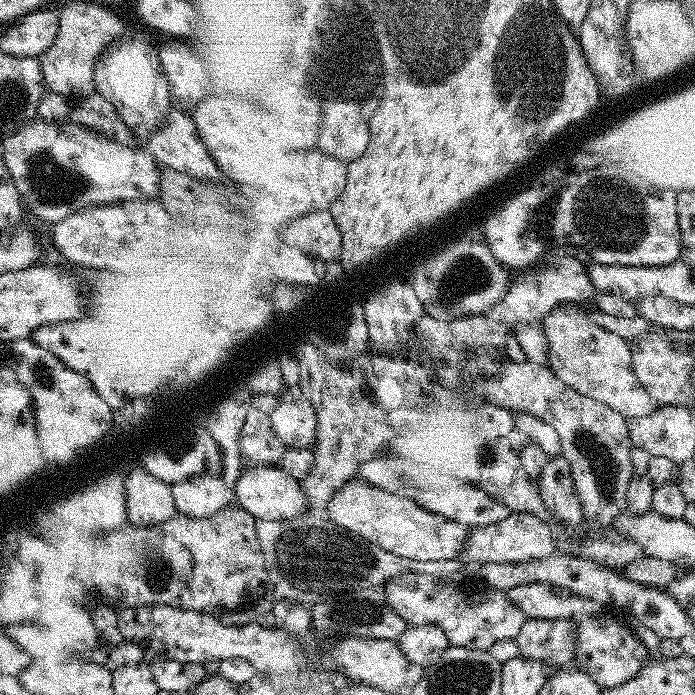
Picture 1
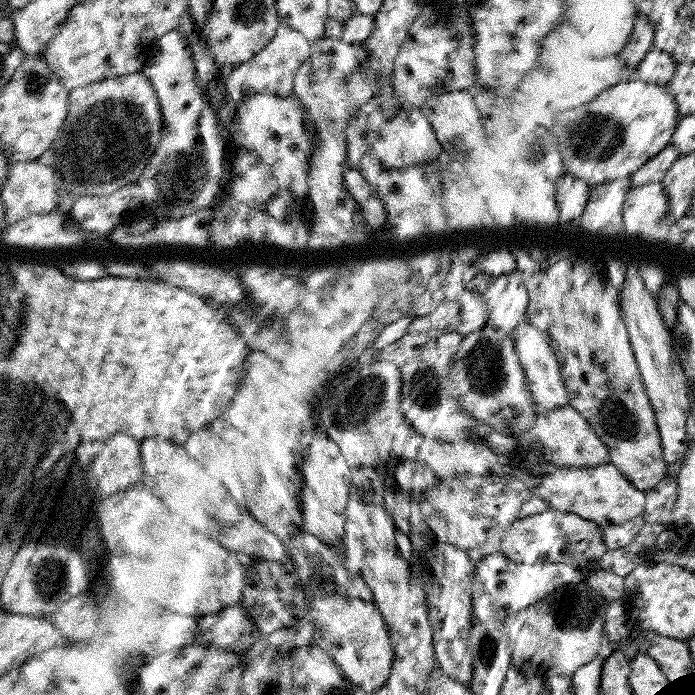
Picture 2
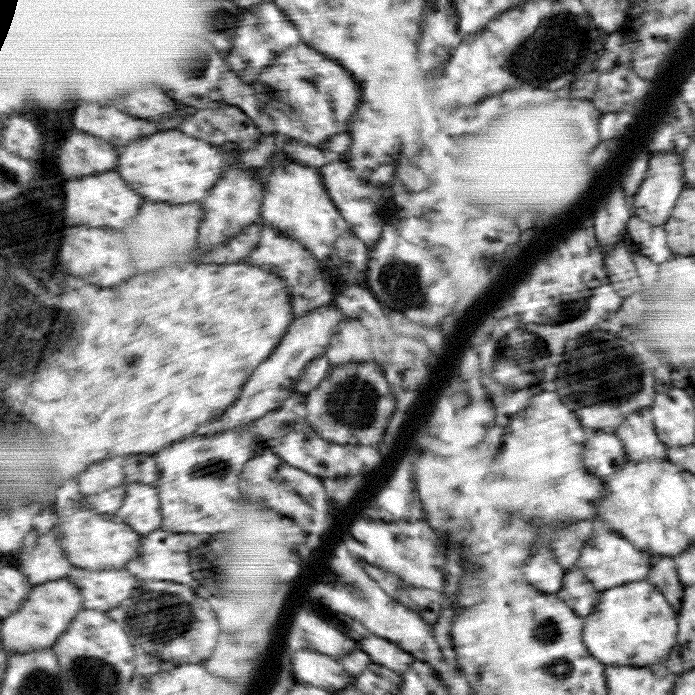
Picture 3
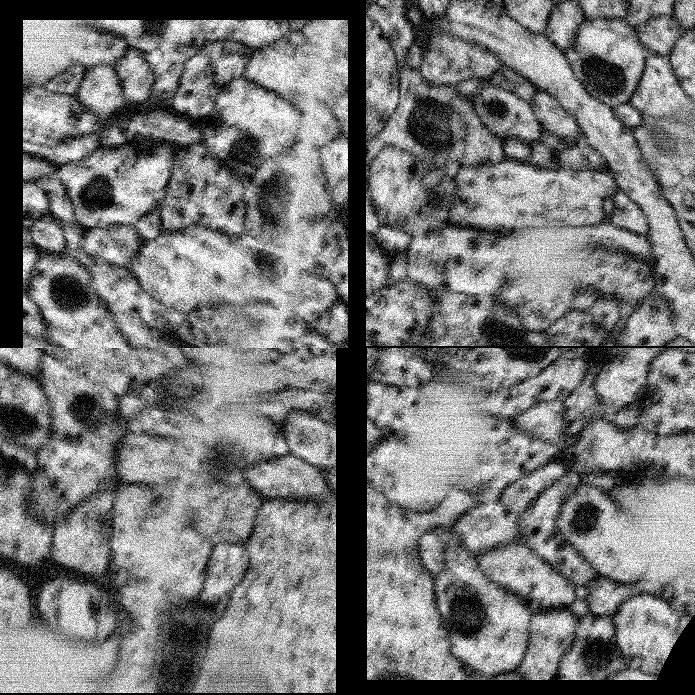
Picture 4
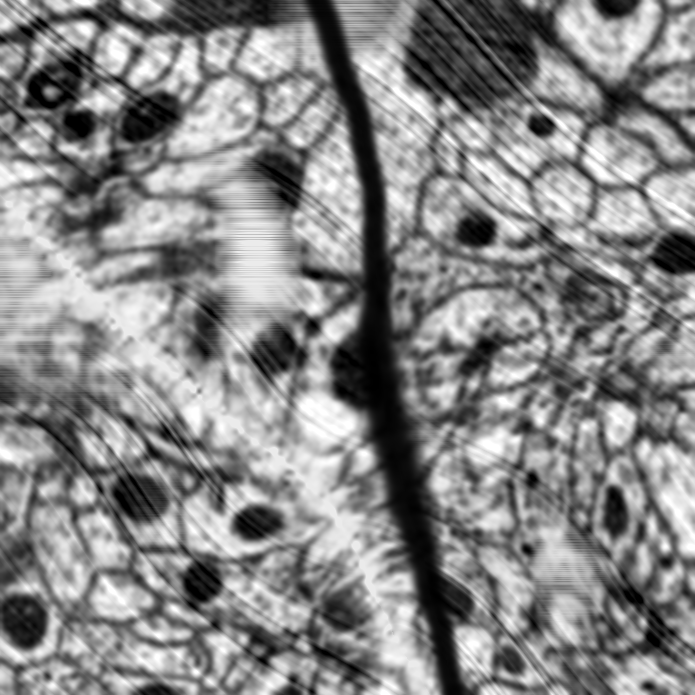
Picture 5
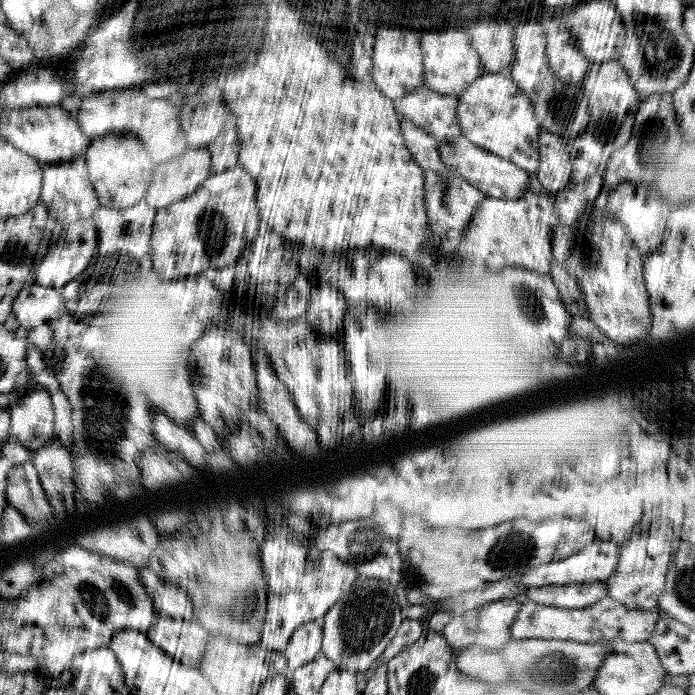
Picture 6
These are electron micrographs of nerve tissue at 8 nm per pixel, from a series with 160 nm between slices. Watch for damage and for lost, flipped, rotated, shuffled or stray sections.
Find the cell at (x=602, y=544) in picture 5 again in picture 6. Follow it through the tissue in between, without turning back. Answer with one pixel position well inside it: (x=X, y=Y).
(x=26, y=491)

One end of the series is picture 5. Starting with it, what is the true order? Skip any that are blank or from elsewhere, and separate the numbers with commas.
5, 6, 3, 2, 1, 4

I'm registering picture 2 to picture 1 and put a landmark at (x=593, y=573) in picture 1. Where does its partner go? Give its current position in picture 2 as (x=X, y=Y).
(x=457, y=32)

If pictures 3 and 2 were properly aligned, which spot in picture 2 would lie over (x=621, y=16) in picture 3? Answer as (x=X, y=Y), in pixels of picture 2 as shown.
(x=628, y=627)

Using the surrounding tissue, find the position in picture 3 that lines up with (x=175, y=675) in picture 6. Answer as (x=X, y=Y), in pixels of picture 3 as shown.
(x=609, y=608)

